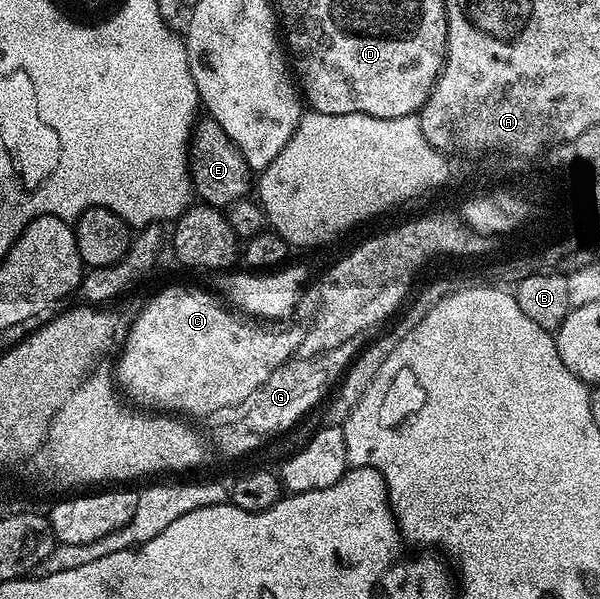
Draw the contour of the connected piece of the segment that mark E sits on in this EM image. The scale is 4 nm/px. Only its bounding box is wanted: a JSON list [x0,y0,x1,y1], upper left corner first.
[189,115,251,207]

